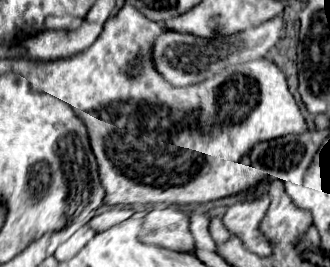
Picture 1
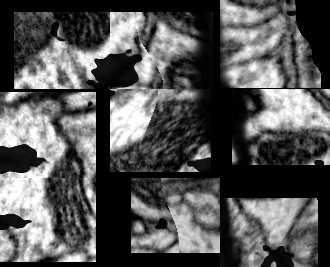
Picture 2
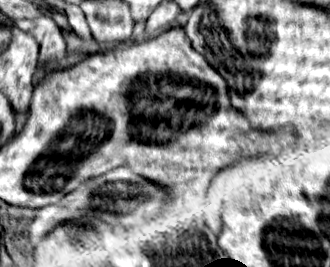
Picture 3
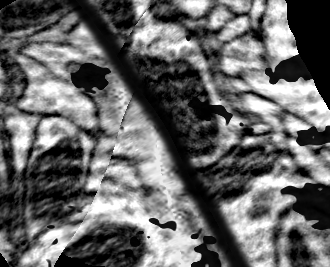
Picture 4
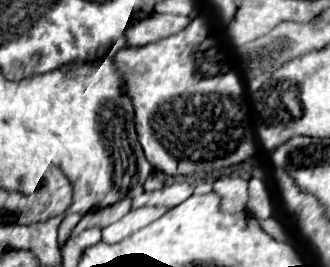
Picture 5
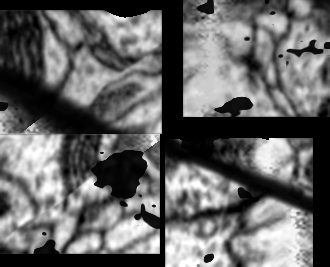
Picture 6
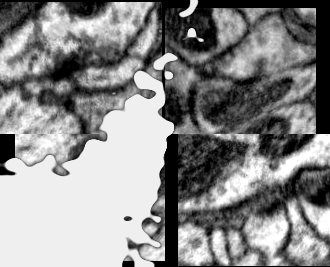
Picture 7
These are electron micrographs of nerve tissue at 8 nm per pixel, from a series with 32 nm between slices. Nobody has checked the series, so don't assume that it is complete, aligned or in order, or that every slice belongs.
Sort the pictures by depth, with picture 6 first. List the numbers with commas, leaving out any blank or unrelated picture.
6, 5, 2, 4, 7, 1, 3

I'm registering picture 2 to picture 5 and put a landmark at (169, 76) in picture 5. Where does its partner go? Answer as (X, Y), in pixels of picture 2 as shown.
(130, 126)

